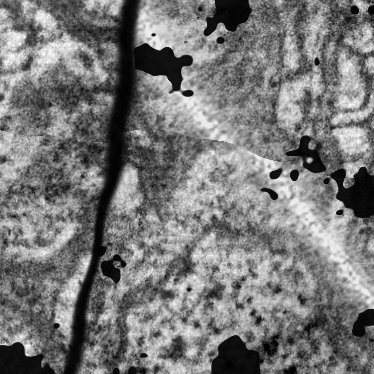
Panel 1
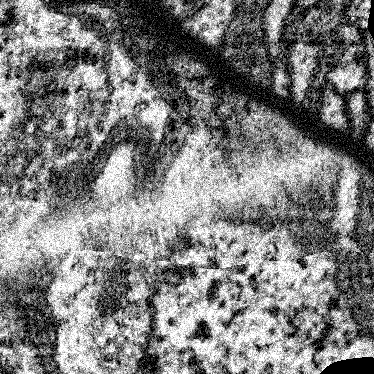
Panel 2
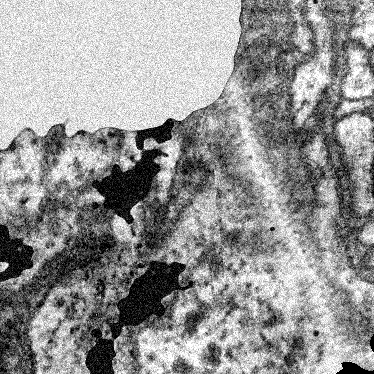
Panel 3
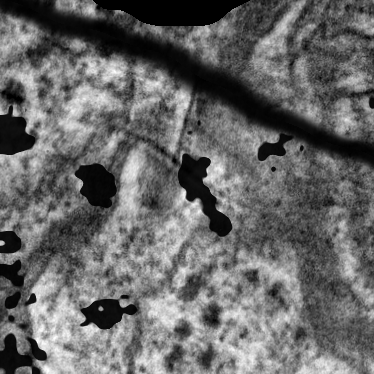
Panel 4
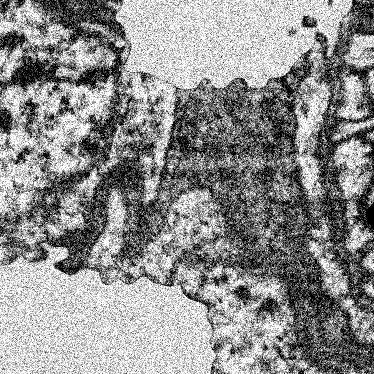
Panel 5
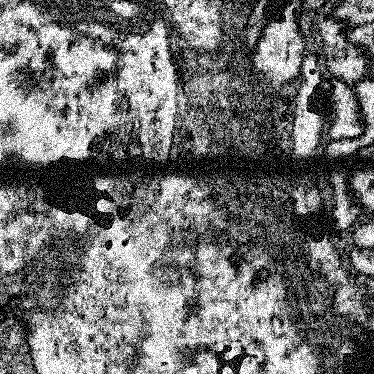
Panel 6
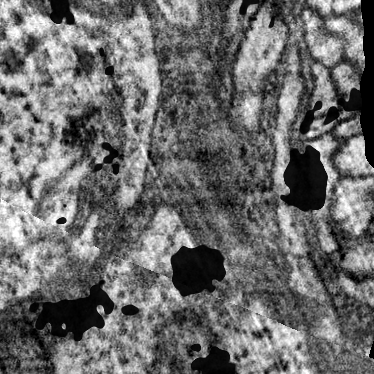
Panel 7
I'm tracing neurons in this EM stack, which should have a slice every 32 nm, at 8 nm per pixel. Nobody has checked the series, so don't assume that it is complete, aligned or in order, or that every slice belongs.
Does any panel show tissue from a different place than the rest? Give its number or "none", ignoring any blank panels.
none

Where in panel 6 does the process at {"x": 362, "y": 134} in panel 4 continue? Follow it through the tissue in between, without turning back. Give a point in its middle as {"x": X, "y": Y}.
{"x": 348, "y": 122}

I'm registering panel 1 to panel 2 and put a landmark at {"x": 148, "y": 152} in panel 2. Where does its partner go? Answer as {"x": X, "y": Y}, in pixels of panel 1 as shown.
{"x": 149, "y": 179}

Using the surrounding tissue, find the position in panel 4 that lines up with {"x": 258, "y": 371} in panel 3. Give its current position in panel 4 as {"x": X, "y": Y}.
{"x": 263, "y": 361}

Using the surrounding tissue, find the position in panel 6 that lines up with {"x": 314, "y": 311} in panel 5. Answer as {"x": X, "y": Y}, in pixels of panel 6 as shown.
{"x": 307, "y": 282}

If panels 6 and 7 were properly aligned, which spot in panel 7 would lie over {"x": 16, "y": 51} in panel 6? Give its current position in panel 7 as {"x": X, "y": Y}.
{"x": 2, "y": 36}

